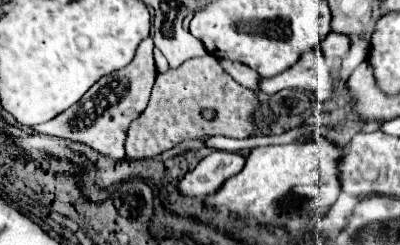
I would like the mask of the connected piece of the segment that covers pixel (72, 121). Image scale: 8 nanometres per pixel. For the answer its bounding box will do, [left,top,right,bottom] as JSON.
[34,37,156,158]

